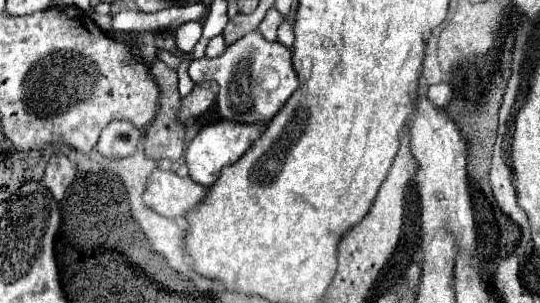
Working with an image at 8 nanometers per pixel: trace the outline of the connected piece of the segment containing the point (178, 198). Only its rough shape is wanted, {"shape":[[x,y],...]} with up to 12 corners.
{"shape":[[174,171],[148,177],[144,201],[164,217],[188,215],[208,189]]}

